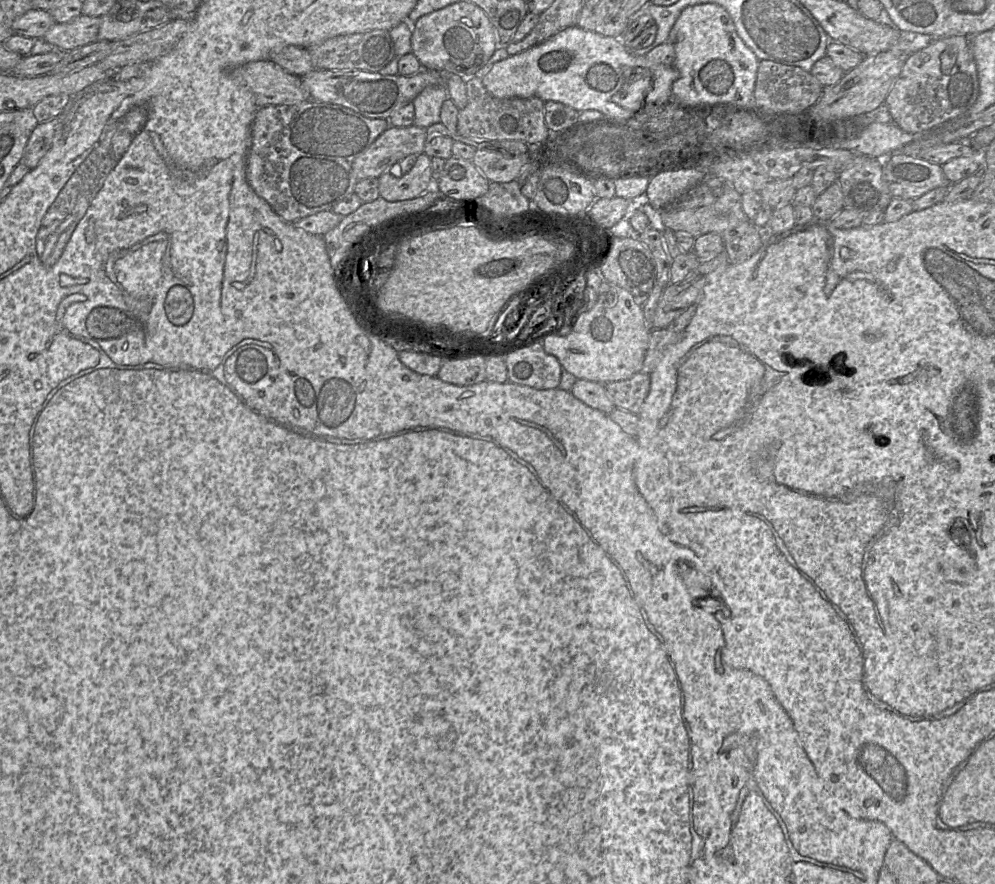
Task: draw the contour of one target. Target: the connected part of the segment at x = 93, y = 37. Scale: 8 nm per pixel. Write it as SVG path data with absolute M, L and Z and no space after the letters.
M79 15L65 23L55 23L42 37L43 40L54 45L56 50L71 51L78 47L93 43L98 40L98 31L101 17Z

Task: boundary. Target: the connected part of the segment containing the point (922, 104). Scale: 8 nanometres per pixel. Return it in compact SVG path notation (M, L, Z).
M951 36L935 39L907 58L885 99L885 105L891 121L903 131L914 134L964 115L978 95L979 79L970 38Z

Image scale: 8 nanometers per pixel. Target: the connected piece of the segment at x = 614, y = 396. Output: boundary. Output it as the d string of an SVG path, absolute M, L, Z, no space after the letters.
M638 372L628 379L602 385L615 407L638 415L649 393L650 381L650 374Z

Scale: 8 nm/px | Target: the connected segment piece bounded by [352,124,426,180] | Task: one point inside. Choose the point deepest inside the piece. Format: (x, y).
(395, 143)

